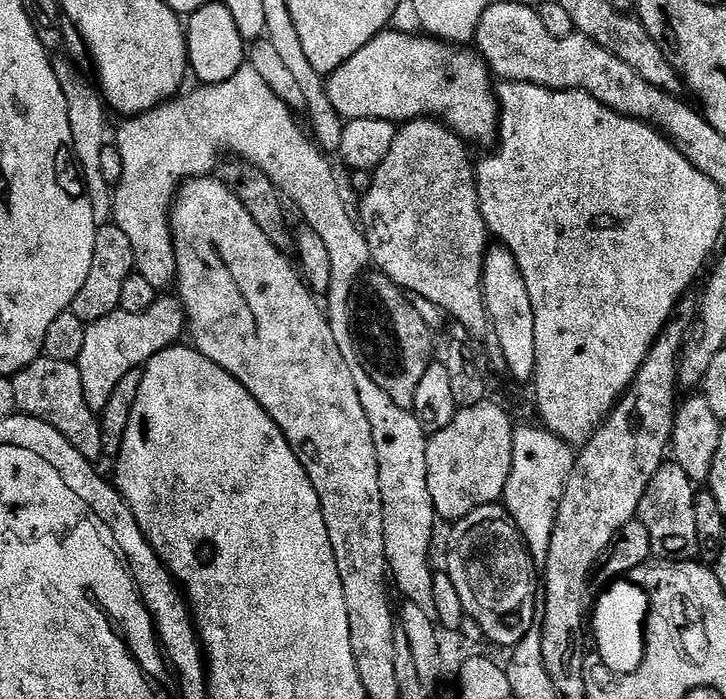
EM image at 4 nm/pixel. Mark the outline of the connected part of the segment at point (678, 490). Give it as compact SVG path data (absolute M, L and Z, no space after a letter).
M674 462L661 464L652 481L648 483L647 490L642 494L638 513L638 518L648 531L653 557L667 562L690 560L697 555L696 548L699 549L702 543L698 538L694 514L696 494L697 489L694 487L694 482L688 477L686 470L682 470L682 466Z

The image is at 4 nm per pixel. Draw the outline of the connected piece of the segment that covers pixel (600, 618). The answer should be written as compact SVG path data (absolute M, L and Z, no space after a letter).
M620 578L600 596L596 613L591 613L590 628L596 631L600 660L616 676L629 676L644 659L644 633L648 622L648 595L631 579Z

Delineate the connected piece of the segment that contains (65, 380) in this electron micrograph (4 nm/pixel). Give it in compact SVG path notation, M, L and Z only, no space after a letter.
M41 355L40 359L11 377L11 382L17 409L23 415L54 426L54 430L58 430L58 434L62 434L62 438L66 438L66 442L70 442L70 446L74 446L74 450L87 460L96 462L104 456L100 422L97 413L88 408L79 363Z

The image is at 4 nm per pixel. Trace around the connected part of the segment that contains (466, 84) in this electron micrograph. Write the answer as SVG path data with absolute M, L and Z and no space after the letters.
M385 30L377 34L362 50L358 50L342 66L327 77L326 85L330 106L345 121L374 118L407 122L421 118L435 118L448 125L461 140L484 140L498 132L498 96L488 65L475 52L464 46L449 44L427 34L413 34Z

